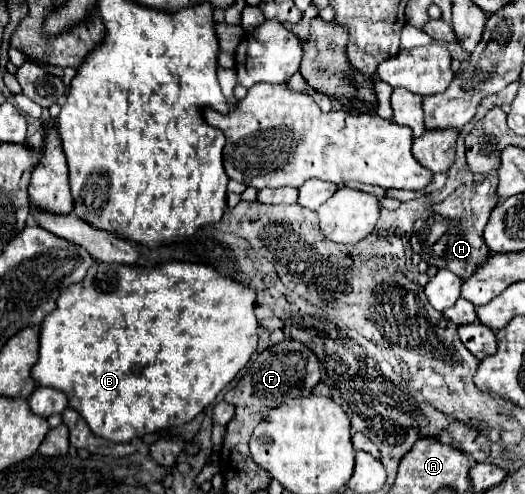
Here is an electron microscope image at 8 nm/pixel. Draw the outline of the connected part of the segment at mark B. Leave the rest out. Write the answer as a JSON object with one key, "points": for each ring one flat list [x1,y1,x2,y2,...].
{"points":[[95,262,95,266,87,270,85,278,79,284,71,284,59,294,57,308,43,318,39,332,39,360,31,370,31,378,35,380,37,386,61,390,69,398,69,406,85,418,95,436,111,442,131,442,133,438,141,438,143,434,191,422,205,406,209,406,215,400,215,396,249,362,251,354,257,348,257,332,259,332,259,322,255,318,255,290,231,282,221,274,215,274,215,270,211,270,209,266,167,262,147,270,131,270,131,266,111,266]]}

